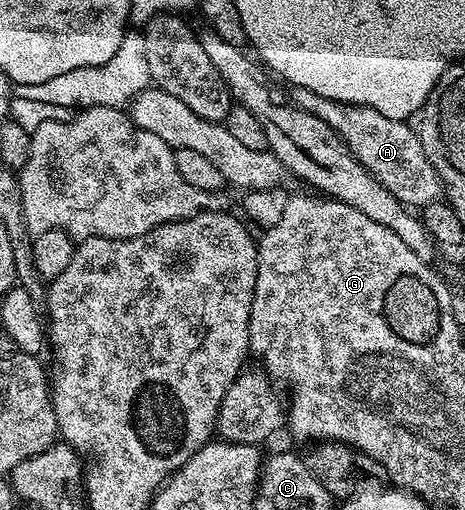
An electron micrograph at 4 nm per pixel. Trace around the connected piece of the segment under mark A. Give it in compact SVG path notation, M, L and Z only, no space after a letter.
M294 88L292 100L300 109L306 109L311 115L323 119L327 127L341 136L341 141L349 148L353 158L366 169L372 177L377 177L395 199L410 207L424 207L442 196L441 181L437 177L435 167L427 159L423 151L423 143L416 128L412 124L395 119L387 119L387 115L379 115L366 105L345 105L341 101L323 99L306 89Z

